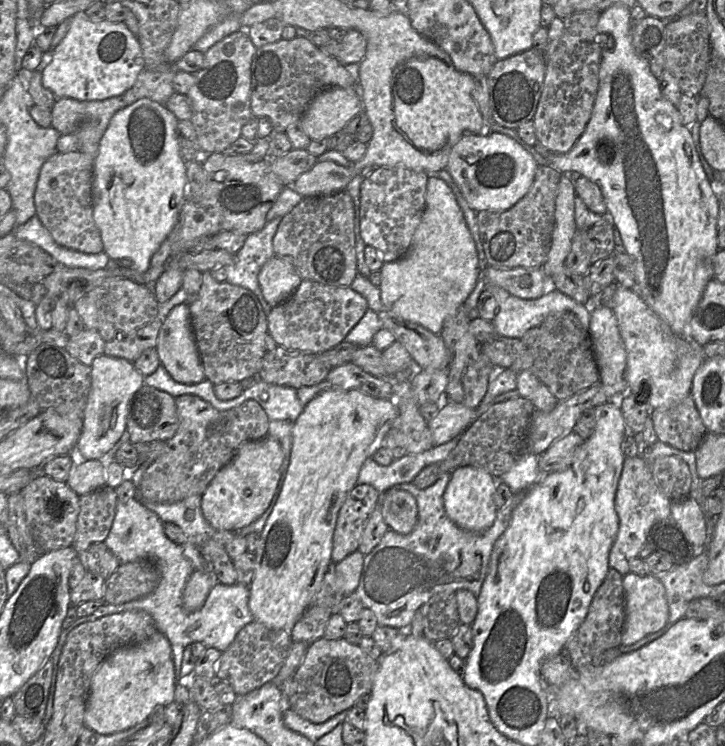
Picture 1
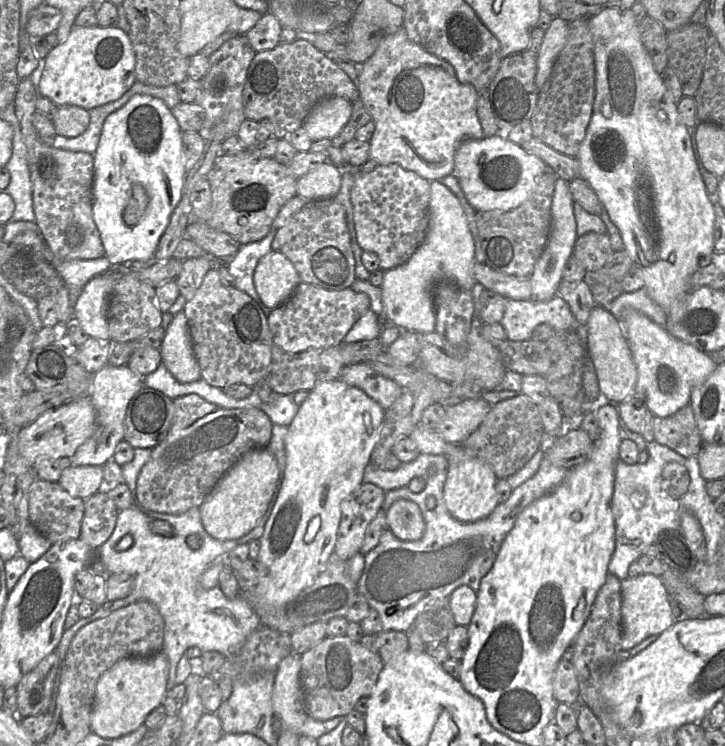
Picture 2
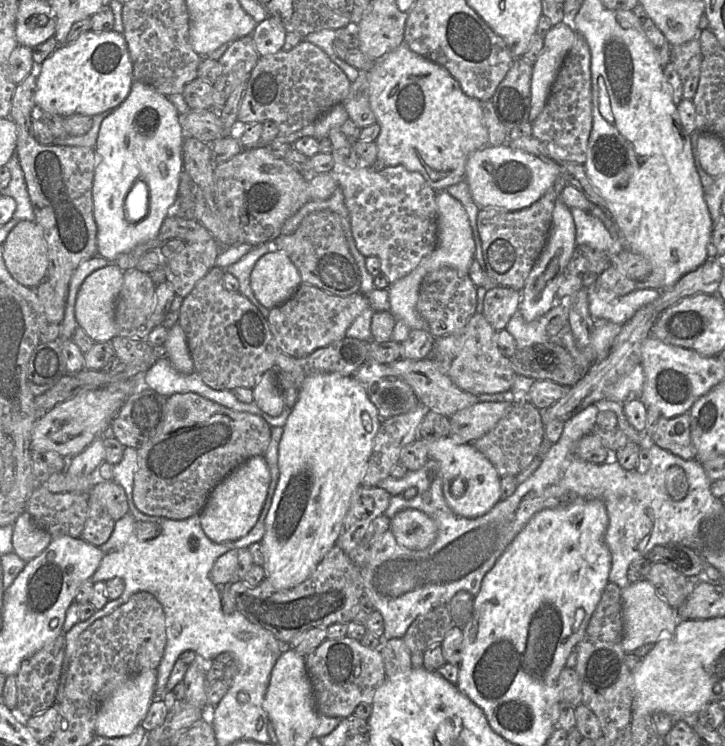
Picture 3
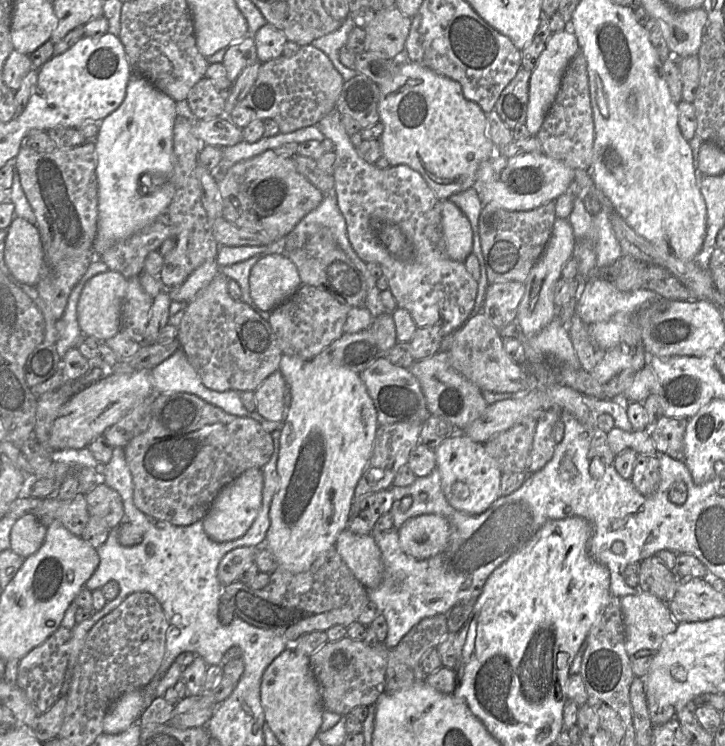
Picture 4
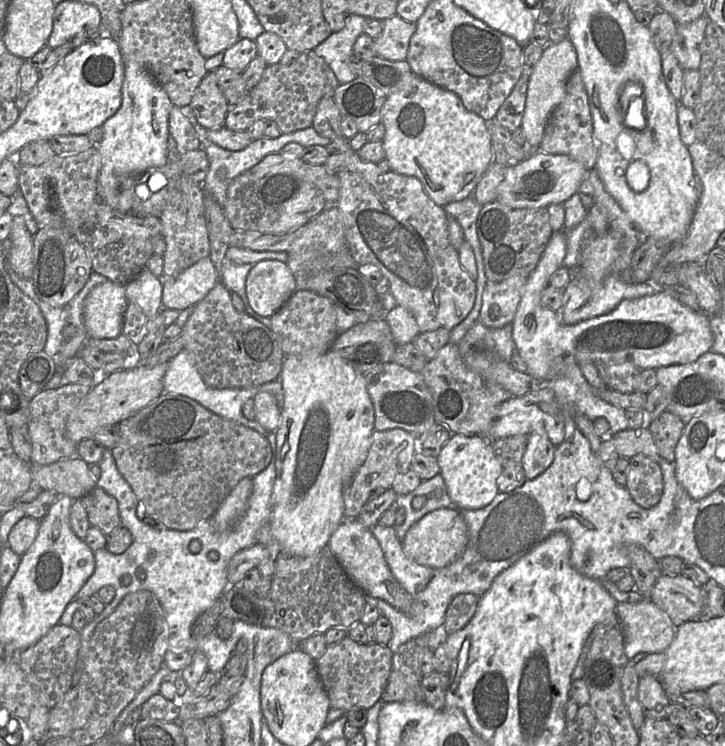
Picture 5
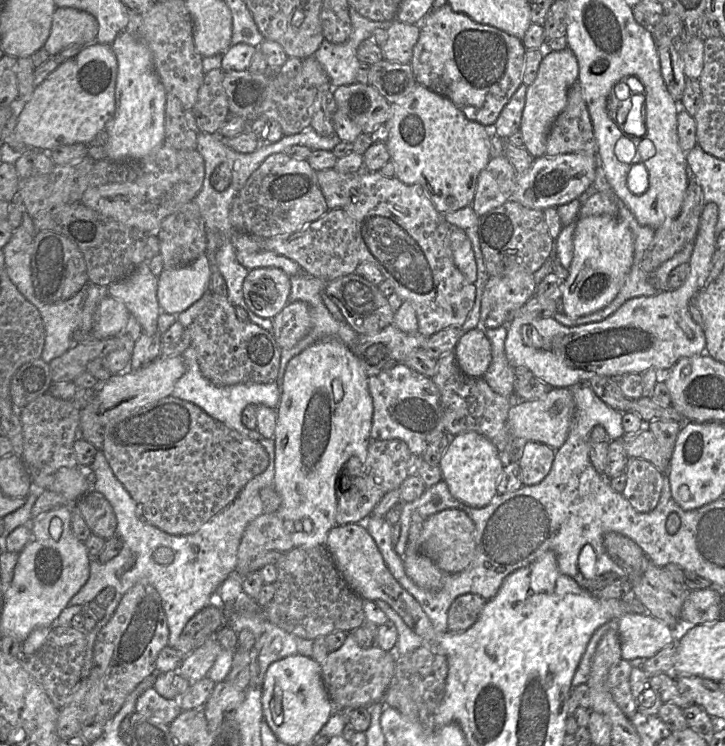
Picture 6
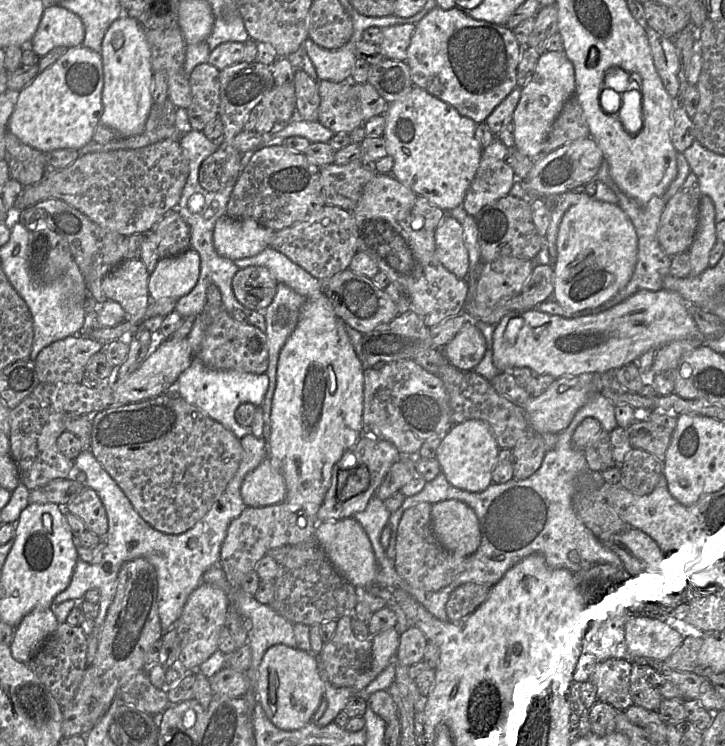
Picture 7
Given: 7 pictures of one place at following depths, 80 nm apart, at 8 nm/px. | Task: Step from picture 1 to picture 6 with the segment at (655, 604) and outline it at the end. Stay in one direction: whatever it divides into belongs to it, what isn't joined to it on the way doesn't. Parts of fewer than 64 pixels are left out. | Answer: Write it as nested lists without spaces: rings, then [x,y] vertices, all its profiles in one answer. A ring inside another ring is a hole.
[[[627,612],[617,619],[622,659],[648,659],[674,641],[674,629],[650,614]]]

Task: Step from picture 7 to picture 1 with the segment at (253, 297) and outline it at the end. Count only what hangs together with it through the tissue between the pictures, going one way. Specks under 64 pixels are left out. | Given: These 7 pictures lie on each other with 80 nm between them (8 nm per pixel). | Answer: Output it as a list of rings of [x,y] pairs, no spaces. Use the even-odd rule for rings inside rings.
[[[274,255],[261,268],[258,281],[265,300],[275,307],[292,295],[302,278],[289,261]]]

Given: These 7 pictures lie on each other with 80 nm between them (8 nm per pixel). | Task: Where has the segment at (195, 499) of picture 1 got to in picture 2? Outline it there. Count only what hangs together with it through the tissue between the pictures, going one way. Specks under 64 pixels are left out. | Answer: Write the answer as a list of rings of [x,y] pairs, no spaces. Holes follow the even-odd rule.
[[[273,424],[271,439],[266,447],[276,458],[279,467],[278,480],[266,512],[259,520],[257,526],[249,533],[232,540],[217,540],[211,537],[203,527],[200,509],[197,506],[178,515],[155,512],[144,508],[136,498],[136,482],[142,467],[150,458],[152,449],[134,449],[133,460],[122,466],[122,480],[131,491],[131,506],[127,509],[119,510],[116,525],[111,536],[98,549],[95,549],[96,557],[100,560],[100,564],[104,570],[103,573],[106,573],[106,575],[128,573],[134,579],[134,586],[126,597],[115,601],[104,602],[93,615],[87,618],[80,618],[72,627],[64,630],[56,648],[58,666],[53,683],[52,696],[48,709],[49,712],[54,713],[54,709],[56,709],[64,660],[75,634],[87,624],[106,617],[111,612],[138,600],[148,600],[152,602],[158,608],[164,620],[162,652],[166,655],[168,660],[166,696],[167,693],[177,685],[175,682],[176,668],[187,648],[196,646],[202,652],[217,651],[225,657],[234,657],[240,651],[249,634],[262,625],[258,616],[253,611],[246,598],[237,596],[229,599],[223,594],[219,586],[204,589],[201,587],[199,580],[203,572],[214,561],[223,559],[239,544],[248,544],[253,539],[260,539],[262,536],[265,524],[277,500],[285,474],[285,437],[287,433],[288,426]],[[152,520],[168,522],[173,528],[173,535],[163,537],[152,533],[150,530]],[[127,534],[131,535],[133,538],[132,545],[126,550],[117,551],[116,544]],[[189,535],[198,535],[201,538],[202,545],[199,549],[193,550],[187,545],[186,538]]]

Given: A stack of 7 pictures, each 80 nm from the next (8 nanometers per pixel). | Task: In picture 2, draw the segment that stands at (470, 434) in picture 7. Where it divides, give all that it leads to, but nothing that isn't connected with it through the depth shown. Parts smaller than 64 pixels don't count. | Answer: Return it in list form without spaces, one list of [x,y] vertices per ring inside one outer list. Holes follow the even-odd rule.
[[[420,423],[410,438],[416,443],[420,454],[442,455],[449,463],[444,485],[444,500],[449,513],[461,522],[472,523],[488,517],[499,504],[496,477],[492,468],[484,461],[470,455],[461,444],[446,442],[437,431],[429,431]]]

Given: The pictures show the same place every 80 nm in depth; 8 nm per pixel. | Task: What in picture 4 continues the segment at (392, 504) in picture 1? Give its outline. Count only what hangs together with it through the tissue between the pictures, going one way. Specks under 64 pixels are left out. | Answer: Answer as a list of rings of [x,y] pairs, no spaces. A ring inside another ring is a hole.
[[[424,514],[408,519],[397,531],[402,550],[417,560],[425,560],[446,548],[451,527],[440,515]]]

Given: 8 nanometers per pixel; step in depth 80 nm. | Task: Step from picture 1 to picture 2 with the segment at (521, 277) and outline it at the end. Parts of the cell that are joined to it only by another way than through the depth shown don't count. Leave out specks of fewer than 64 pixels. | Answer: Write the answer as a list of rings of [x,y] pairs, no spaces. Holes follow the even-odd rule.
[[[475,262],[473,265],[475,281],[485,289],[494,291],[506,298],[515,300],[531,299],[529,278],[518,278],[494,271],[485,264]]]

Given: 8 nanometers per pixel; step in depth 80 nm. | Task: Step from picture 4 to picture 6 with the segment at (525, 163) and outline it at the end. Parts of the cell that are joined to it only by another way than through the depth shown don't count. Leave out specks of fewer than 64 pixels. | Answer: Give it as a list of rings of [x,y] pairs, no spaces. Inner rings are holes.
[[[566,153],[555,156],[545,154],[534,158],[528,171],[517,174],[511,199],[527,208],[537,210],[567,204],[578,199],[592,185],[598,163],[597,155],[585,153]]]

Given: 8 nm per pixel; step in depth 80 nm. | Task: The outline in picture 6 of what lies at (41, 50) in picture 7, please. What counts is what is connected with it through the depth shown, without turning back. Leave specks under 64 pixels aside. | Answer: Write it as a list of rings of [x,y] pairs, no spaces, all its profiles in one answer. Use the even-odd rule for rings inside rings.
[[[56,7],[50,35],[43,49],[56,55],[71,44],[90,45],[98,31],[96,18],[88,12],[69,7]]]

